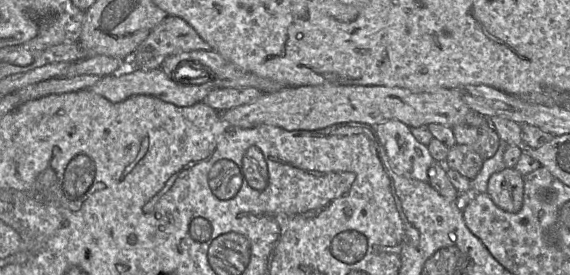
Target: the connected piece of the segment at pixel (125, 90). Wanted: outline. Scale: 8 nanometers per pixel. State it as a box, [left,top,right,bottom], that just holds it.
[88,68,214,107]

